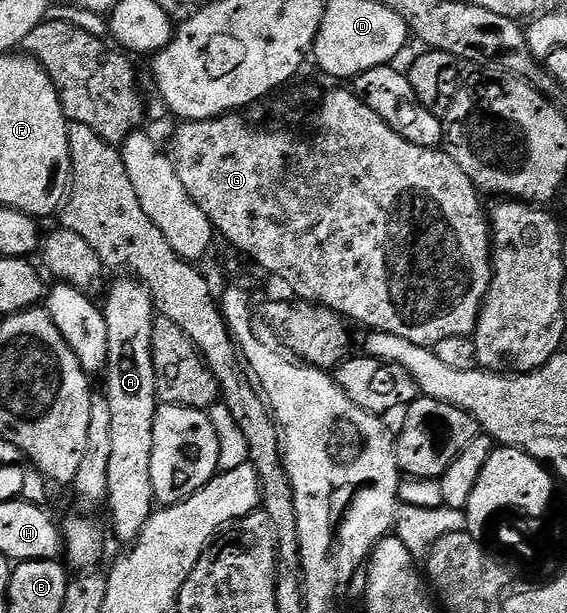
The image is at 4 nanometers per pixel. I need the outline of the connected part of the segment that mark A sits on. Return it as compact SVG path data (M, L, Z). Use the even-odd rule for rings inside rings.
M125 278L118 280L105 293L106 304L102 313L108 326L108 358L104 369L106 389L104 395L108 410L112 410L112 455L108 461L108 490L105 503L110 504L110 524L114 532L126 543L133 545L144 530L148 518L156 511L154 487L152 486L152 438L154 437L154 419L160 407L156 390L156 370L152 358L152 334L156 309L150 291L141 280Z

